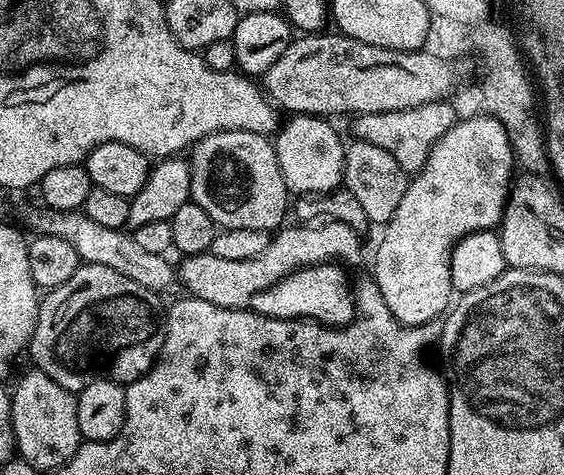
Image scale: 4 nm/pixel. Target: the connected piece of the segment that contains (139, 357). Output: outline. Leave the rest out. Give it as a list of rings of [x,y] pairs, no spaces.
[[[82,263],[79,264],[78,270],[72,275],[72,279],[68,279],[68,283],[60,283],[60,287],[49,290],[41,298],[38,306],[38,322],[34,328],[34,334],[30,337],[28,346],[28,357],[32,360],[33,368],[48,375],[49,379],[68,390],[69,393],[77,394],[78,390],[88,387],[88,383],[93,381],[117,381],[119,383],[129,383],[136,380],[137,377],[142,377],[153,367],[154,361],[158,357],[158,353],[162,349],[162,344],[166,341],[166,314],[167,306],[162,306],[161,296],[157,292],[148,287],[141,286],[133,279],[128,279],[125,275],[120,275],[112,267]]]

